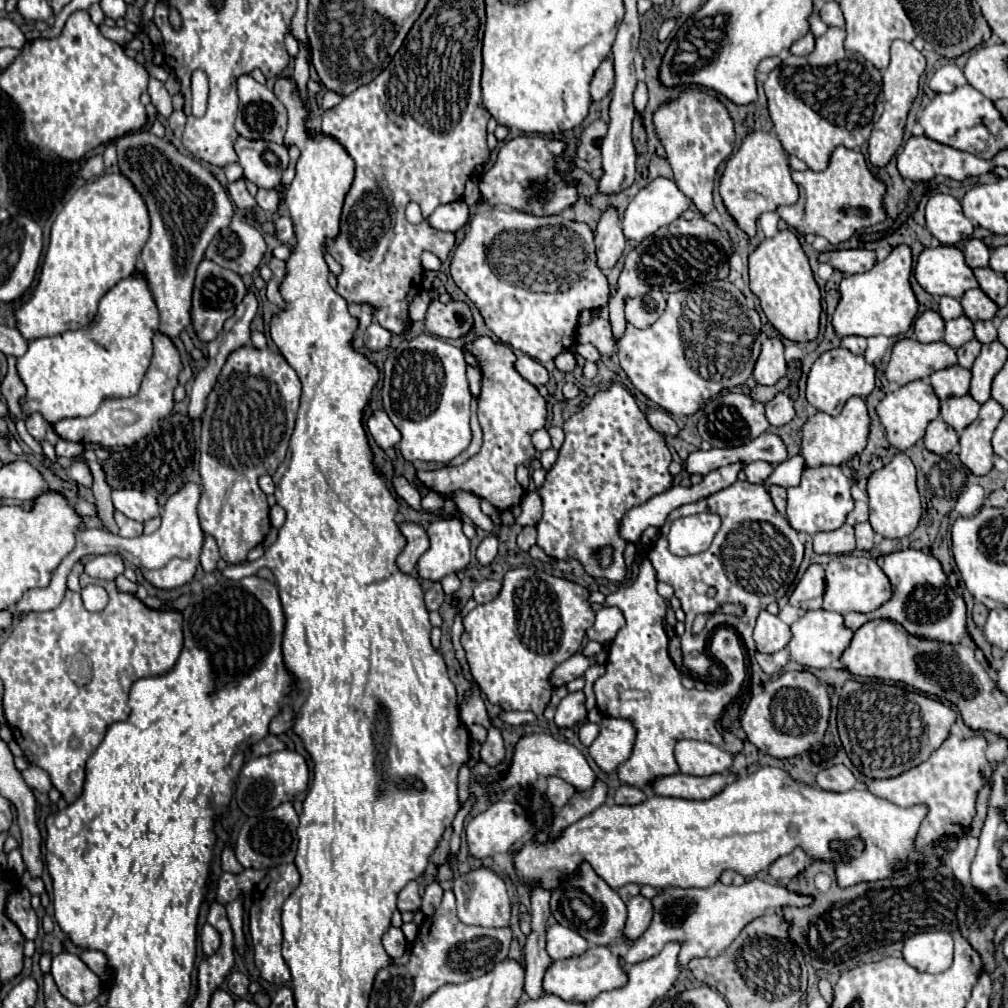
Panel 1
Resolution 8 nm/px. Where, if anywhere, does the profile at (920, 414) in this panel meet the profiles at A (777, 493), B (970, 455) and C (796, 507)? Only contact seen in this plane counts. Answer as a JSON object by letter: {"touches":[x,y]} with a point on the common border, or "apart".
{"A":"apart","B":"apart","C":"apart"}

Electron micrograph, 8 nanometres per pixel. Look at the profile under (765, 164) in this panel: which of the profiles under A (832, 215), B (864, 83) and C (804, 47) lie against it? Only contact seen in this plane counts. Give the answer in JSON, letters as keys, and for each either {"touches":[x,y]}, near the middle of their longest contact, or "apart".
{"A":{"touches":[798,193]},"B":{"touches":[780,142]},"C":"apart"}

